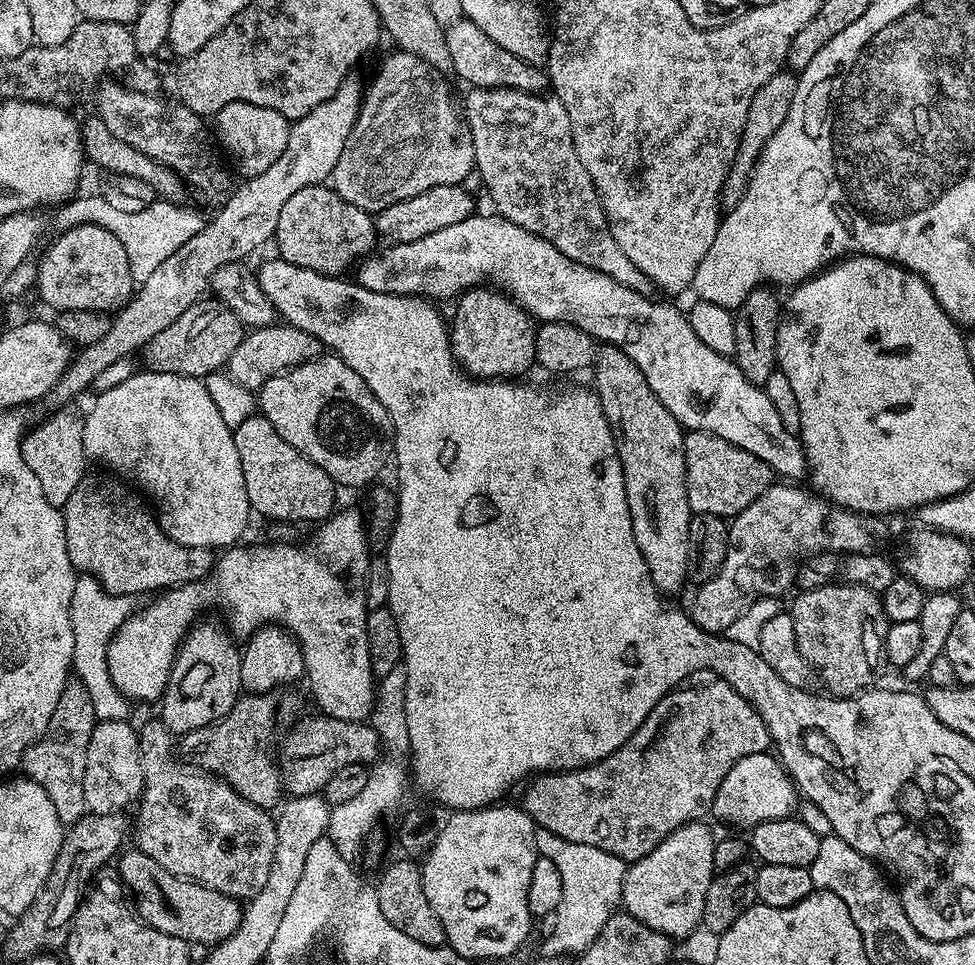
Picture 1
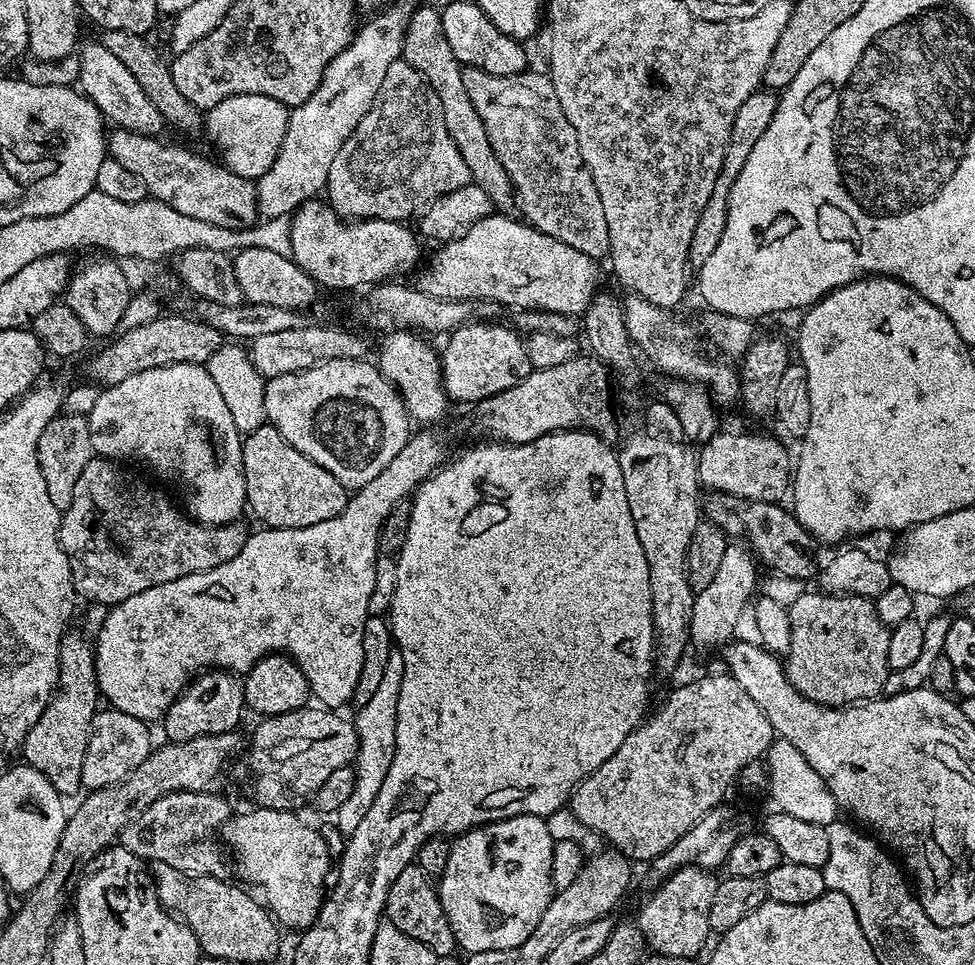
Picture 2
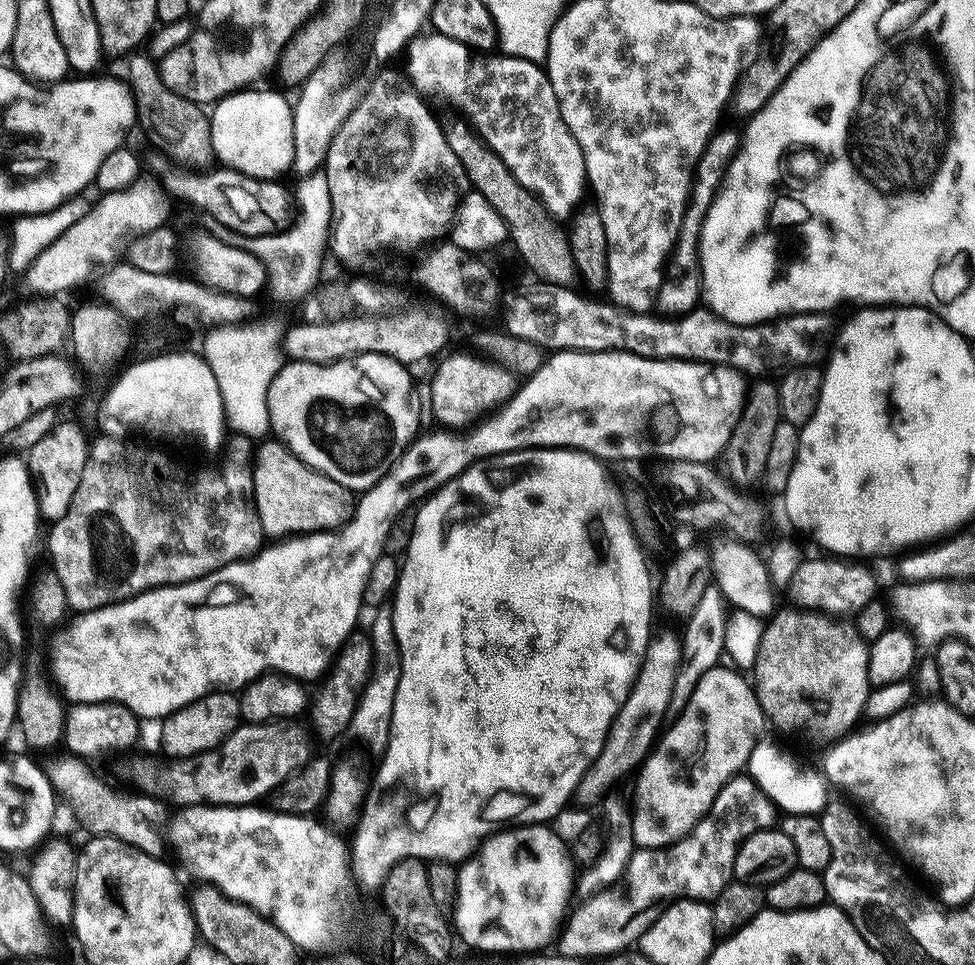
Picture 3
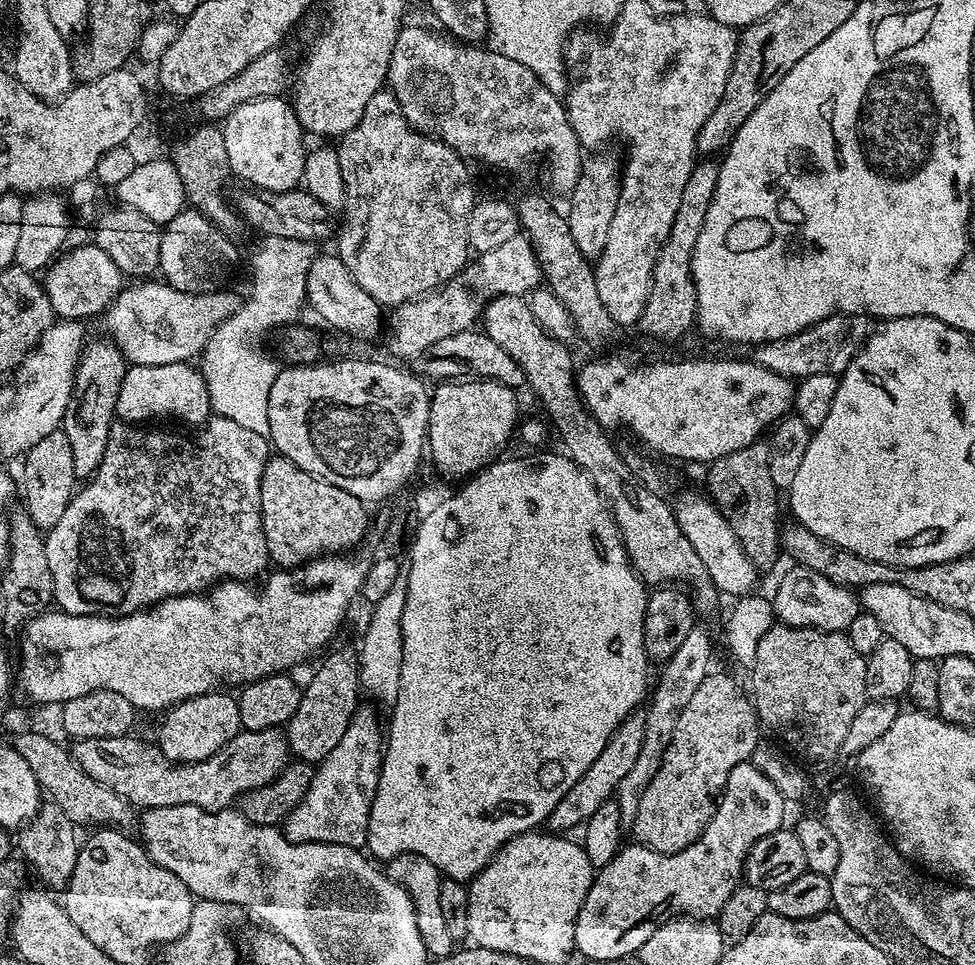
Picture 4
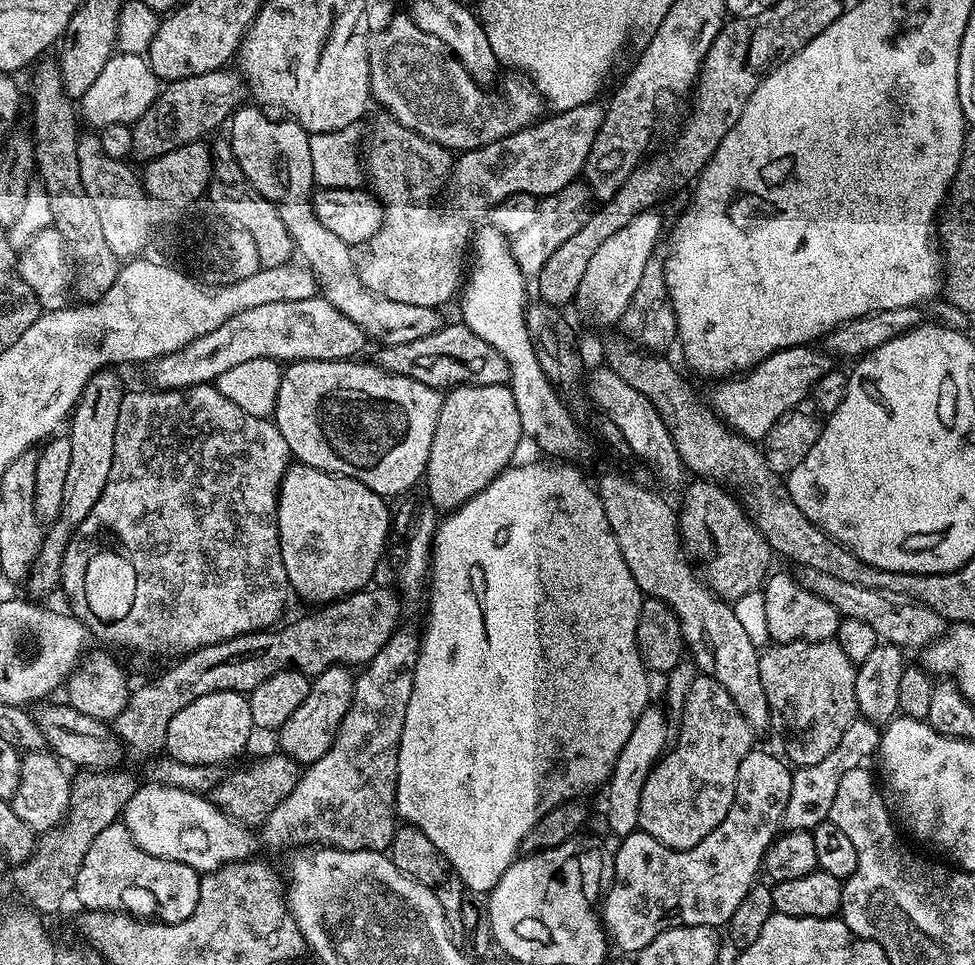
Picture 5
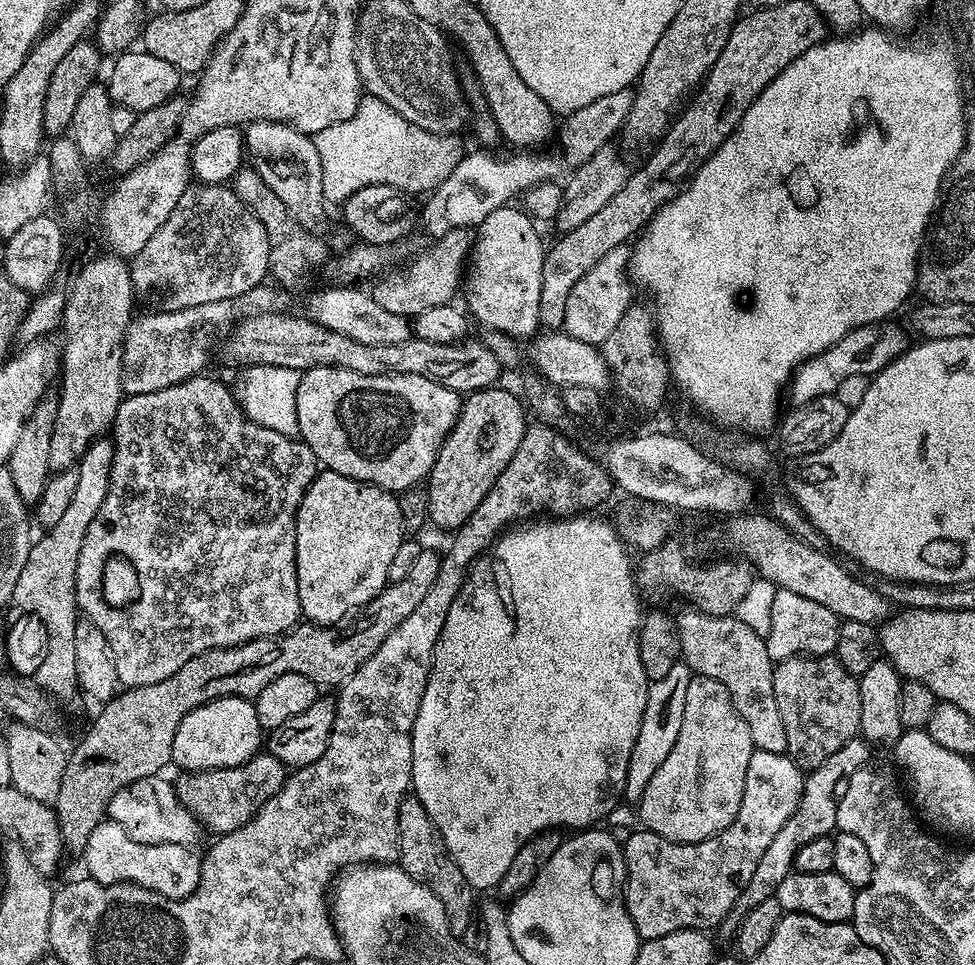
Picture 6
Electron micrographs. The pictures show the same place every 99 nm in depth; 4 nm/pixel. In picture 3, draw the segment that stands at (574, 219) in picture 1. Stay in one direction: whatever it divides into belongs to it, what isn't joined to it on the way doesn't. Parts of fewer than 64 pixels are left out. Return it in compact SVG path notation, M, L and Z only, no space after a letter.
M420 34L407 44L408 79L421 93L433 92L449 100L494 154L508 164L517 182L539 199L548 215L567 221L581 207L588 175L582 150L562 118L547 71L532 60L473 54L452 38L426 35Z

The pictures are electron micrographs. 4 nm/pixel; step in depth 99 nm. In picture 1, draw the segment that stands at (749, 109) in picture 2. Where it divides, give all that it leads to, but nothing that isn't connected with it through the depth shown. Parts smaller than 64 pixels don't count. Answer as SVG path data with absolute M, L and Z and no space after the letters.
M781 70L774 74L774 78L770 78L770 82L766 82L766 86L762 86L762 90L758 90L758 94L754 94L754 102L750 102L750 114L746 114L746 126L742 126L738 154L734 154L730 174L726 176L726 182L722 186L720 202L725 209L738 206L738 202L742 202L748 189L748 179L751 178L752 171L756 169L756 163L766 142L770 142L770 138L778 134L778 126L782 126L782 122L786 122L786 114L790 114L790 102L794 102L797 79L797 73Z

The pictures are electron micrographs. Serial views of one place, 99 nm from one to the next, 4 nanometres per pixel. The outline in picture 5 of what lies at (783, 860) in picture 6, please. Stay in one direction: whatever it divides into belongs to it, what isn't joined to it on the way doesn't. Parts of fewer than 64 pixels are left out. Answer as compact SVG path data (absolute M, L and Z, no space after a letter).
M857 718L846 726L846 734L838 742L838 747L830 750L822 762L814 762L814 766L796 768L790 782L790 802L786 802L783 827L789 832L811 832L819 824L825 823L830 814L830 806L834 806L834 794L838 794L838 785L849 770L861 767L864 760L873 759L879 753L881 729L869 720Z

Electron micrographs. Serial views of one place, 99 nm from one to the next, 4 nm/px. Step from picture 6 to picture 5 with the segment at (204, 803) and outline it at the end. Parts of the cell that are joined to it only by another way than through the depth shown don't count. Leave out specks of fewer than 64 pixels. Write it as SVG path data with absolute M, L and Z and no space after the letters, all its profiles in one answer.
M283 754L268 756L249 768L240 768L236 773L225 775L217 788L213 788L210 799L226 815L249 830L259 829L274 814L280 802L285 800L298 786L302 775L301 765Z

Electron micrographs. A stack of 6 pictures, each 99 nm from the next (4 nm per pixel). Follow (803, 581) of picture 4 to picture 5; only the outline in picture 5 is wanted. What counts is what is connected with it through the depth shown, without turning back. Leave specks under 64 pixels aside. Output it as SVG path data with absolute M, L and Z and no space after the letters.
M776 570L764 581L762 591L766 598L766 626L770 629L770 641L785 644L799 640L822 642L833 639L842 619L839 610L826 602L826 598L814 594L797 577L796 580L790 573Z

